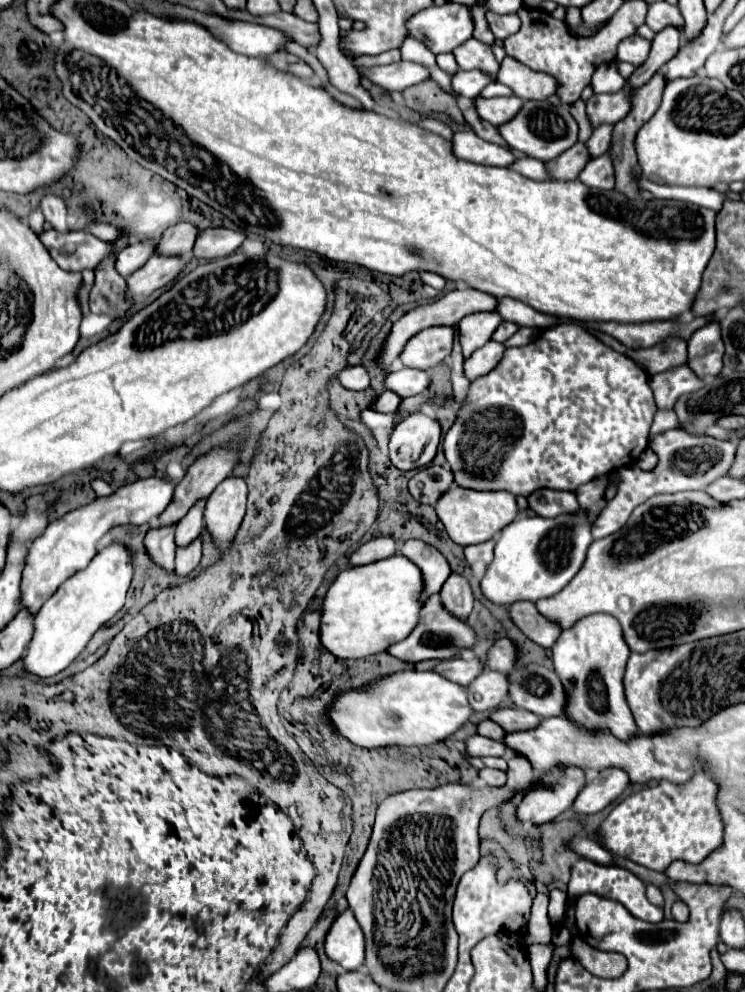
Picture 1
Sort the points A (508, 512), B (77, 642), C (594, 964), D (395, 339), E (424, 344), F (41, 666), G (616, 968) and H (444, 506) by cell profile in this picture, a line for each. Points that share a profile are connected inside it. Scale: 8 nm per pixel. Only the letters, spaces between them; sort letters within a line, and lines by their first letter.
A H
B F
C G
D
E

